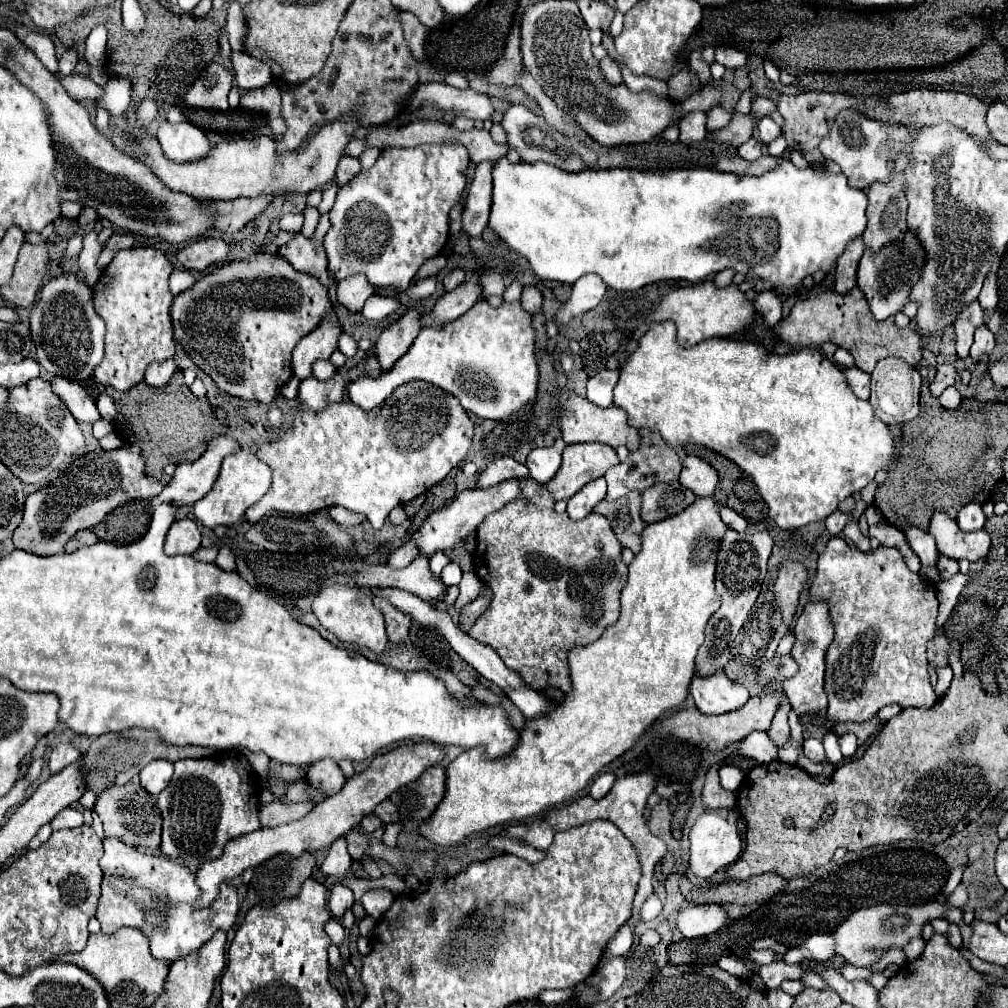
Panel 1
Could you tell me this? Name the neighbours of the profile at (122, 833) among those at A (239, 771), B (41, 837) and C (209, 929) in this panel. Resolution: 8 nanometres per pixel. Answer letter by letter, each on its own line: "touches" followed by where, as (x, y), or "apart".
A: touches (161, 821)
B: apart
C: touches (121, 841)

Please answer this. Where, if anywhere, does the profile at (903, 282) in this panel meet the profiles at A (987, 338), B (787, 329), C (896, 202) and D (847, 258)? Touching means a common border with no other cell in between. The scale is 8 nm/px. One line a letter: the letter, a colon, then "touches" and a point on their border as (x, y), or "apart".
A: apart
B: touches (870, 307)
C: touches (887, 244)
D: touches (857, 266)

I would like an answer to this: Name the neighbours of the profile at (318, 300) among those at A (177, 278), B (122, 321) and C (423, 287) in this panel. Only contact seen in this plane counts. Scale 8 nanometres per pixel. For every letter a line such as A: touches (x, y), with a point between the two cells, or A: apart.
A: touches (187, 288)
B: touches (171, 320)
C: apart

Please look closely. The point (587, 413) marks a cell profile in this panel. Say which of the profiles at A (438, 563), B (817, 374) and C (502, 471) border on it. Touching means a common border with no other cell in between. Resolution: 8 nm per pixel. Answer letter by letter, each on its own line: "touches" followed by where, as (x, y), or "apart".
A: apart
B: touches (627, 417)
C: apart

